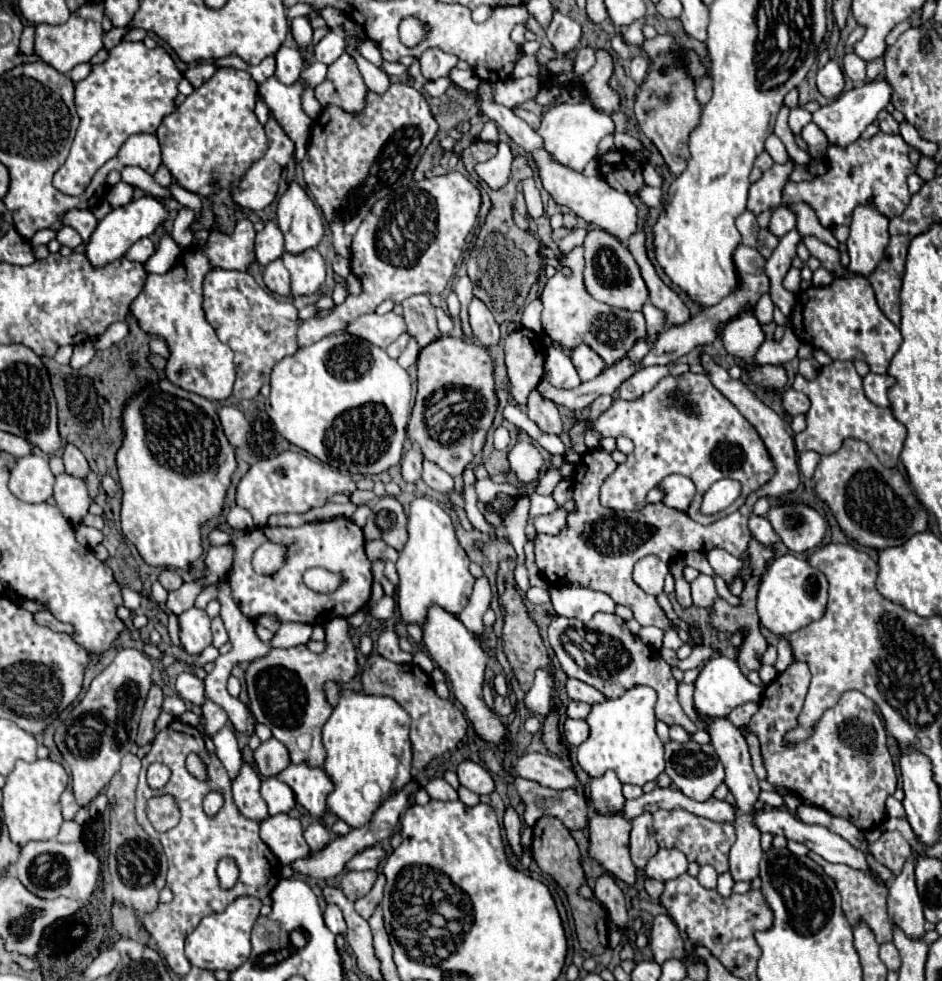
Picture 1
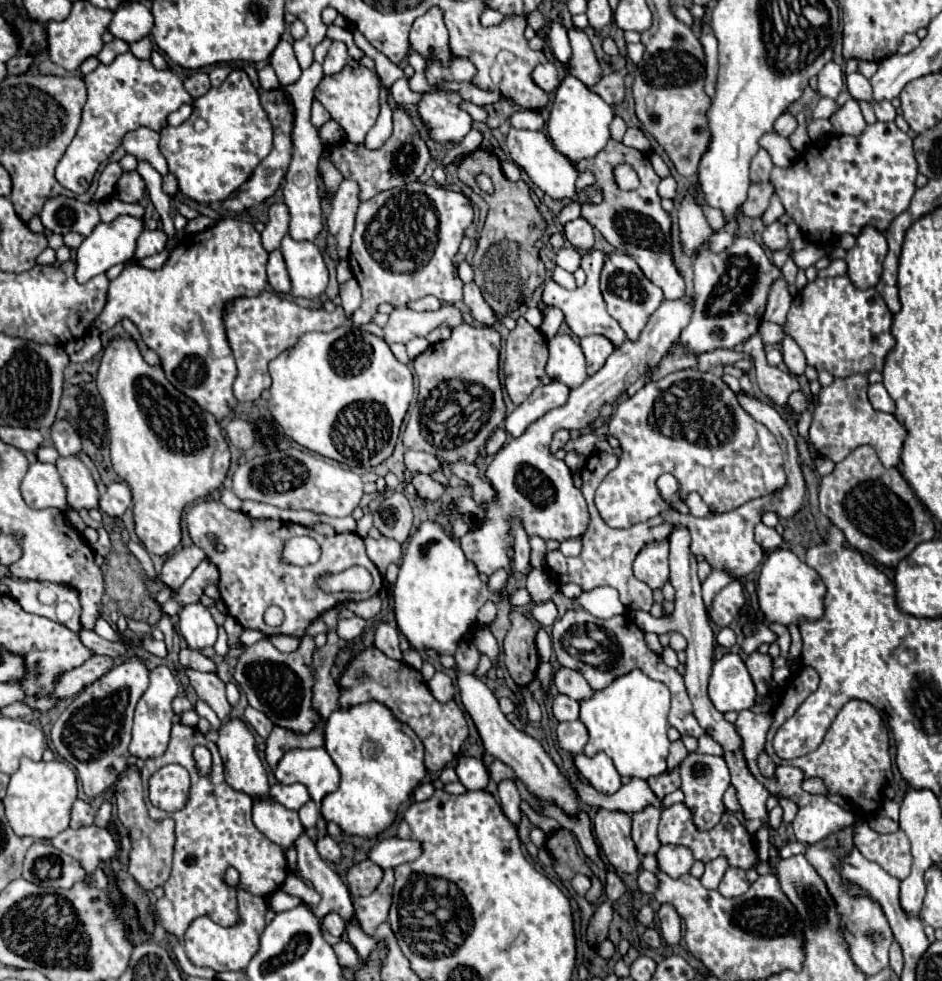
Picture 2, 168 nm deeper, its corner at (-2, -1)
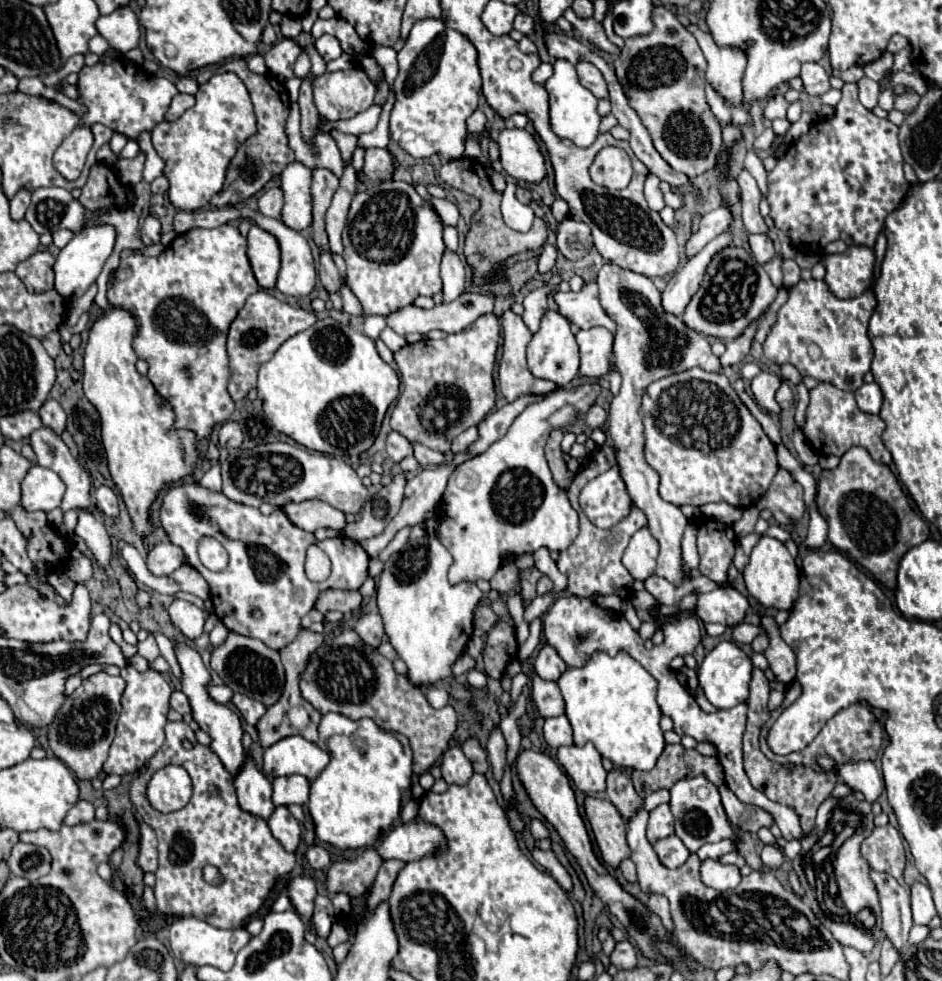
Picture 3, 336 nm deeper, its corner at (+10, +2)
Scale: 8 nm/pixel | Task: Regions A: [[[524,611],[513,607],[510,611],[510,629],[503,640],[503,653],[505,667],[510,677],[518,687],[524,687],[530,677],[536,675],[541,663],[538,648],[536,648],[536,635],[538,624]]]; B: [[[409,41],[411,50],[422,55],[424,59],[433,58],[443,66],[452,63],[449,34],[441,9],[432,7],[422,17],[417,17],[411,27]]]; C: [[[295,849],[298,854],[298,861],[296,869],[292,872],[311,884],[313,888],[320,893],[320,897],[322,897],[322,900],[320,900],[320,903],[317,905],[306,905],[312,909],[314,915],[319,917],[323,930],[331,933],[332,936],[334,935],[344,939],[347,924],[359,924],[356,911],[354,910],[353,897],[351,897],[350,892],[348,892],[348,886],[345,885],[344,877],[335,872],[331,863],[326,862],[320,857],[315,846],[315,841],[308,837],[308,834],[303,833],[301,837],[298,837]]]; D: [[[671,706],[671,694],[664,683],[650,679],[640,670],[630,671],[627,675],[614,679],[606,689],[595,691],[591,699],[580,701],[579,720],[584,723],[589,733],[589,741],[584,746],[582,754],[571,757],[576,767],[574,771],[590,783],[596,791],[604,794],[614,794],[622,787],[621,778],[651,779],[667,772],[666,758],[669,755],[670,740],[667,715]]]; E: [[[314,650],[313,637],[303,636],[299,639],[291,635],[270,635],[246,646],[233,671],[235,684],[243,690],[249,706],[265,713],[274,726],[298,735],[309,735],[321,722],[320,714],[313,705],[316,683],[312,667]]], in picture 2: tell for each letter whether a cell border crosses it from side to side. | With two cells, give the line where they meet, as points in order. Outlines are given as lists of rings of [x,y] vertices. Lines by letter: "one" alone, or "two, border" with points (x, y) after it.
A: one
B: one
C: two, border (320, 919), (328, 912), (336, 912), (347, 923)
D: two, border (582, 754), (588, 757), (598, 752), (604, 753), (613, 762), (613, 766), (621, 777)
E: two, border (266, 638), (280, 651), (292, 651), (298, 645), (300, 639)

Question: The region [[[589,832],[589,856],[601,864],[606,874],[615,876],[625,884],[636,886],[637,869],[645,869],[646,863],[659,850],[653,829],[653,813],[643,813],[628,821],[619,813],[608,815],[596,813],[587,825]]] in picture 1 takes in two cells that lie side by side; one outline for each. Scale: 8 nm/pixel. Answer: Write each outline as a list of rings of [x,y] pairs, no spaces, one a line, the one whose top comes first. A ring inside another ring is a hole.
[[[596,813],[587,825],[589,832],[589,856],[601,864],[606,874],[615,876],[625,884],[636,886],[637,868],[629,852],[631,821],[619,813]]]
[[[643,813],[631,820],[629,852],[637,869],[645,869],[646,863],[658,852],[653,829],[653,813]]]

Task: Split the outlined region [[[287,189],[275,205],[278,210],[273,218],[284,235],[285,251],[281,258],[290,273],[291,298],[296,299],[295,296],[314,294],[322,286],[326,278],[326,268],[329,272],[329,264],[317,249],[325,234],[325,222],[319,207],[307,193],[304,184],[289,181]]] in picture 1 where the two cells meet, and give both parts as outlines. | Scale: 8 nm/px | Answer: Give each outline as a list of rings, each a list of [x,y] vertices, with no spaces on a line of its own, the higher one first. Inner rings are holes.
[[[289,181],[287,189],[275,205],[276,215],[273,214],[284,235],[285,251],[300,254],[309,248],[317,249],[325,234],[322,213],[304,184]]]
[[[309,248],[300,254],[284,251],[281,258],[290,273],[292,299],[296,299],[295,296],[314,294],[326,278],[326,268],[329,272],[329,264],[315,248]]]

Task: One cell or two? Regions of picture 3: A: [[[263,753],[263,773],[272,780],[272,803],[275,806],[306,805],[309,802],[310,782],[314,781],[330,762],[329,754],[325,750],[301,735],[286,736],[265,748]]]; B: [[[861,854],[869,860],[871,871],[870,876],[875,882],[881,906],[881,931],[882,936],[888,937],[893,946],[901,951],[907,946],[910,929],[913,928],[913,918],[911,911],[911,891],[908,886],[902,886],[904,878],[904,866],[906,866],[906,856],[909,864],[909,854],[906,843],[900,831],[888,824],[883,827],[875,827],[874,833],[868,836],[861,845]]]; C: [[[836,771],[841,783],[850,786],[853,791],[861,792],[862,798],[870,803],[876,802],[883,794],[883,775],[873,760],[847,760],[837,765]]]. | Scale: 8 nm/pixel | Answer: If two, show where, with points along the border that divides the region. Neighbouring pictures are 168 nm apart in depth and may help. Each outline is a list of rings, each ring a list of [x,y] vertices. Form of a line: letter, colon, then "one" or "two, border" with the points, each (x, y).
A: two, border (272, 780), (277, 776), (296, 773), (303, 775), (310, 781)
B: two, border (871, 870), (885, 871), (901, 881)
C: one

